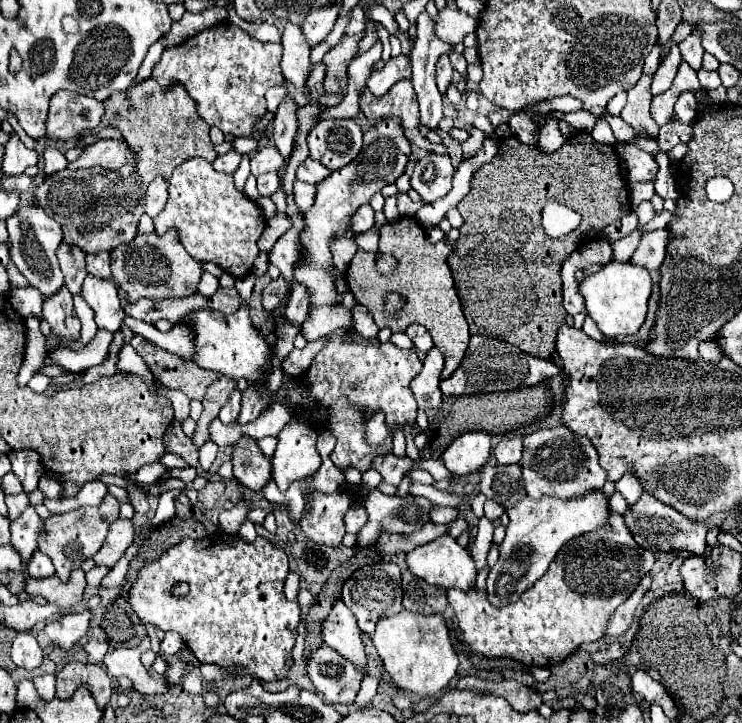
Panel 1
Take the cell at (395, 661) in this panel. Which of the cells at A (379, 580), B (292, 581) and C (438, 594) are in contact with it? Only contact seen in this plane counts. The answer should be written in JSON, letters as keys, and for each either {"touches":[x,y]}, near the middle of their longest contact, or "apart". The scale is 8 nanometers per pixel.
{"A":{"touches":[384,617]},"B":"apart","C":{"touches":[422,614]}}

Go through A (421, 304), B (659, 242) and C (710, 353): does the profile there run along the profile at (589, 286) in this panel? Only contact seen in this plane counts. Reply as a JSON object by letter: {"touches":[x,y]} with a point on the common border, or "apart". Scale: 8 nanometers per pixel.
{"A":"apart","B":{"touches":[639,266]},"C":"apart"}

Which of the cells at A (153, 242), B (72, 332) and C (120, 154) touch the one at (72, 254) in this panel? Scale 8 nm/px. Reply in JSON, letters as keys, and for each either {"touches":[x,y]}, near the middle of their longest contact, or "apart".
{"A":"apart","B":{"touches":[68,290]},"C":"apart"}

